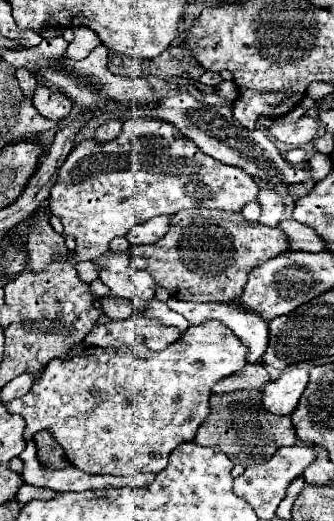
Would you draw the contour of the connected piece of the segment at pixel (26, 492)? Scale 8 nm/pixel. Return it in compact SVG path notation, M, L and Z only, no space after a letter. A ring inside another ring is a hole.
M23 484L23 488L19 488L19 494L17 494L17 500L21 498L21 504L27 504L29 500L33 498L51 498L55 492L49 490L49 488L37 488L37 486L29 486L29 484Z

